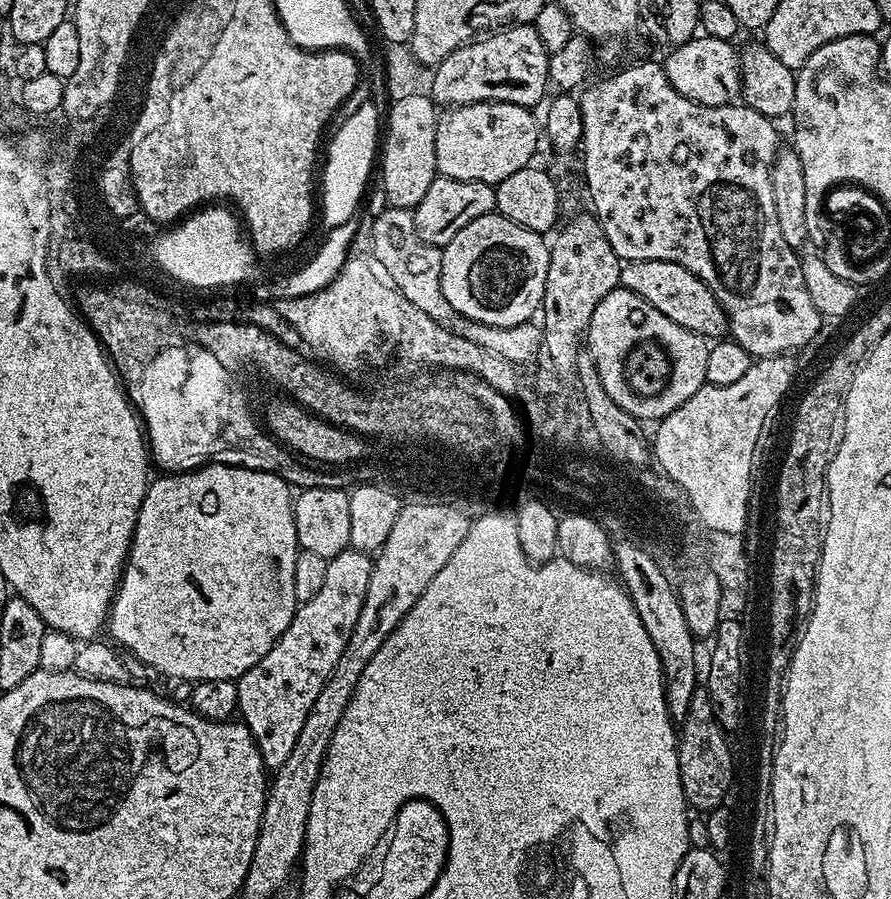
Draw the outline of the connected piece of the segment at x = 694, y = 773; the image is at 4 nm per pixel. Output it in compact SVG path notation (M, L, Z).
M697 687L692 696L690 710L678 728L680 749L680 777L684 799L697 813L707 814L725 803L732 788L732 748L724 727L716 721L714 706L708 697L707 687Z

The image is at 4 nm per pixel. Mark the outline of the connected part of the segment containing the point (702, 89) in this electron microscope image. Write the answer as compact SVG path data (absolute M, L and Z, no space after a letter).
M697 34L687 40L685 44L671 49L667 53L669 56L663 57L662 60L666 78L670 78L670 86L674 86L674 90L678 90L678 94L682 94L682 98L690 98L690 102L698 102L702 106L726 106L737 103L741 99L742 93L740 91L741 53L738 48L736 52L736 46L730 40Z

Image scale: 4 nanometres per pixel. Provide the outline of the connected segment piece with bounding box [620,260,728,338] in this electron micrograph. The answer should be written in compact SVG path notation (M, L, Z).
M629 260L620 269L620 287L638 294L654 310L666 314L670 322L678 322L686 330L705 338L720 338L728 332L728 316L722 310L718 298L686 266L678 262L661 260Z

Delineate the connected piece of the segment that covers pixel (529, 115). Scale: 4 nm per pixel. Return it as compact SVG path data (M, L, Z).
M483 100L477 104L457 104L439 113L436 122L436 171L446 178L481 180L501 184L510 174L533 163L536 143L542 140L538 116L532 108L510 102Z

